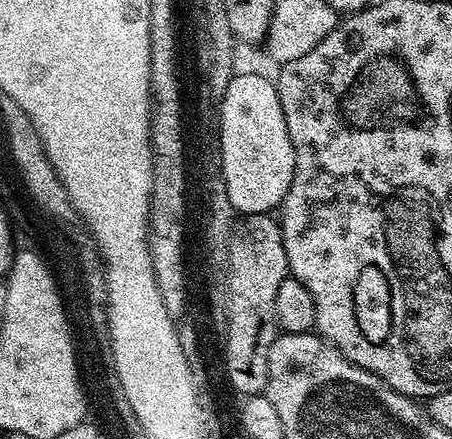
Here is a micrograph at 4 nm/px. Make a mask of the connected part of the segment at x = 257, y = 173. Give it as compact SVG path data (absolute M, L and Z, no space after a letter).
M255 72L232 75L220 104L218 136L221 174L232 209L243 216L276 209L294 177L294 147L270 77Z

